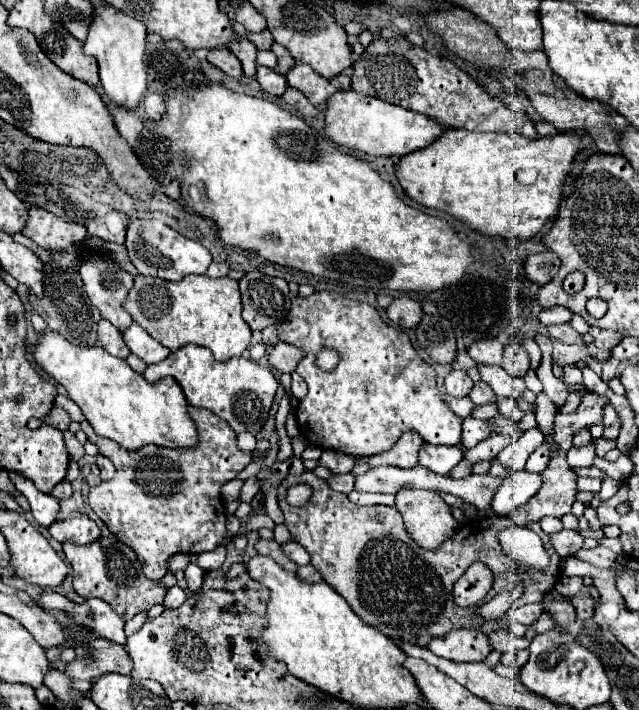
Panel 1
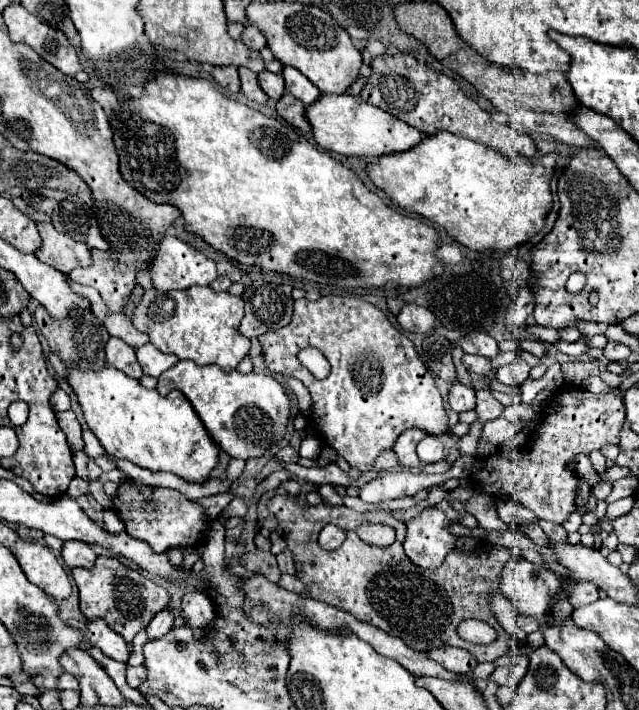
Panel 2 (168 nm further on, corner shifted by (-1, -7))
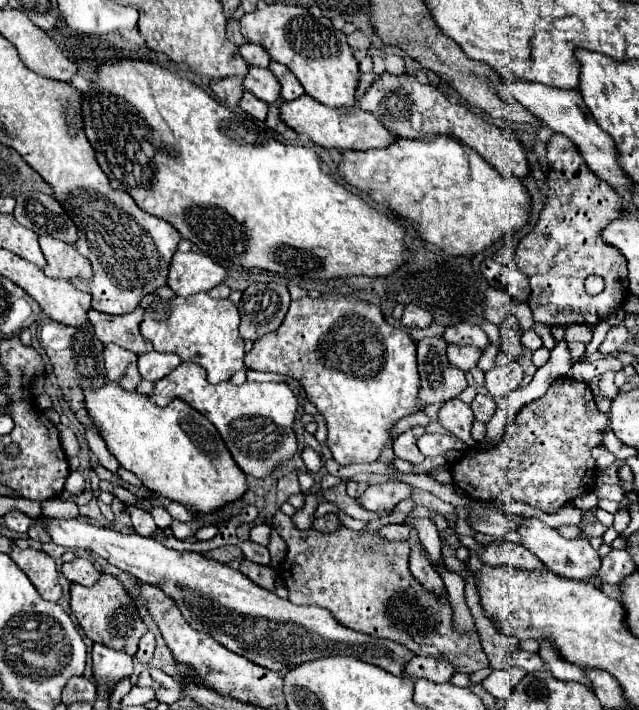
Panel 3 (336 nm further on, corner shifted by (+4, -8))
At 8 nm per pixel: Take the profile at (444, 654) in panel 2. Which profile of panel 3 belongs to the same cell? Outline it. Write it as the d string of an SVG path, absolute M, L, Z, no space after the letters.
M412 656L406 664L406 674L410 678L424 678L430 682L448 682L454 672L454 664L434 656Z

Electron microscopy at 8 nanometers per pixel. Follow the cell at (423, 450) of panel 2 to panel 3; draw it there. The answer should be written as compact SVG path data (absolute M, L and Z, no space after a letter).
M424 434L424 436L418 440L418 450L420 450L424 456L438 456L438 454L444 454L444 452L454 450L454 448L456 448L456 438L452 438L452 436Z

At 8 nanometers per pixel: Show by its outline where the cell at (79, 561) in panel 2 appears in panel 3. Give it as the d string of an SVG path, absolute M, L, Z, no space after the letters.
M74 558L72 562L64 562L62 574L68 582L78 582L84 586L94 584L100 576L100 572L92 566L92 562L88 558Z

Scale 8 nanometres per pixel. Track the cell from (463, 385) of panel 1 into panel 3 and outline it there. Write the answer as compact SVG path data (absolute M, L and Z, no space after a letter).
M452 398L452 400L444 402L444 406L440 408L440 414L438 414L438 422L446 430L450 430L456 438L460 438L466 446L476 444L472 434L470 434L470 428L474 422L472 408L470 408L470 404L462 402L460 398Z

